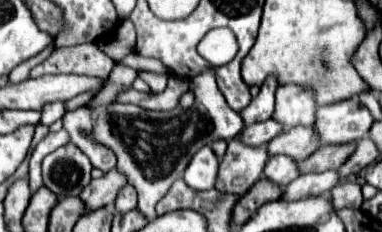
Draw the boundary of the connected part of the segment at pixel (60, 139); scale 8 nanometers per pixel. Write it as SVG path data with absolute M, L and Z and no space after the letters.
M62 129L62 131L58 131L58 133L48 133L48 135L36 145L36 149L34 149L32 157L30 157L30 189L32 189L32 193L42 185L42 175L40 175L40 163L42 163L42 159L44 159L48 153L52 153L54 149L58 149L60 145L66 145L68 141L70 141L70 137L68 137L68 133Z

